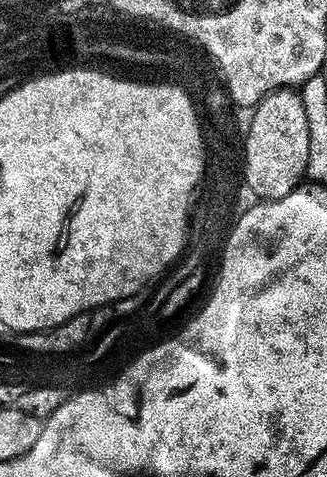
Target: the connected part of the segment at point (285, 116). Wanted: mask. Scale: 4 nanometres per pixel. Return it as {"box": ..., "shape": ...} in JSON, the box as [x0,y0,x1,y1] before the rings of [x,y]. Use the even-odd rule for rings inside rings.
{"box":[242,88,310,200],"shape":[[[285,88],[282,90],[276,90],[272,94],[267,94],[264,99],[255,106],[251,111],[250,116],[252,119],[248,122],[248,132],[243,135],[243,173],[242,182],[245,186],[248,185],[257,195],[255,196],[260,200],[278,200],[282,196],[286,196],[290,192],[294,192],[297,186],[301,185],[305,181],[308,173],[308,161],[310,160],[310,124],[306,120],[306,108],[302,108],[302,100],[299,93],[295,89]]]}

